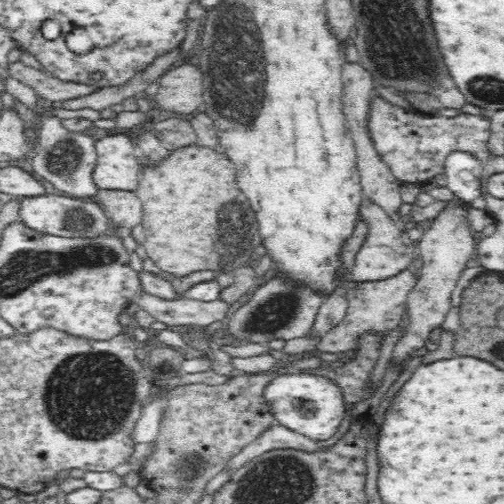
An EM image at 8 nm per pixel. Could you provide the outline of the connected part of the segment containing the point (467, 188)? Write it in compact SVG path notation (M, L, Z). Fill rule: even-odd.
M464 151L451 152L445 160L445 174L448 190L454 194L457 201L470 204L475 198L480 198L480 172L483 166L473 154Z

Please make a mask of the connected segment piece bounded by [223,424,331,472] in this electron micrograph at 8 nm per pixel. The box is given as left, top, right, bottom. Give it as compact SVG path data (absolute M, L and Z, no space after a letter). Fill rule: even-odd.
M277 424L261 432L252 441L252 444L246 445L238 454L230 456L223 470L228 470L228 472L230 470L235 471L255 456L280 449L292 449L306 453L323 453L324 451L329 451L331 447L320 447L317 441L310 440L299 432L294 432L285 426Z

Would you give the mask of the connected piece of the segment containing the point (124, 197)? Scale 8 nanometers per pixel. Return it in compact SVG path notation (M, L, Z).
M97 191L97 197L107 218L120 227L134 228L143 219L143 206L135 191Z

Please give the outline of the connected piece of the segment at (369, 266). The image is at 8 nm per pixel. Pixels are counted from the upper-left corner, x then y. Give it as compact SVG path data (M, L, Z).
M364 203L360 206L360 215L369 222L369 231L364 245L355 255L354 265L350 268L353 282L374 282L397 276L403 270L412 267L416 258L415 243L406 234L406 229L401 224L390 220L378 205Z

